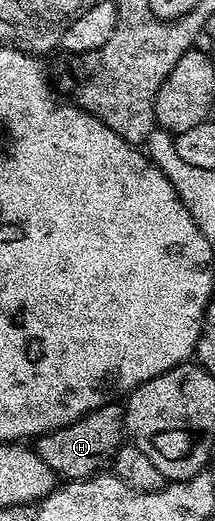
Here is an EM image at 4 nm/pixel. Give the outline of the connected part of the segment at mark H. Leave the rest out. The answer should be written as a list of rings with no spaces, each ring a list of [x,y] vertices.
[[[119,402],[107,403],[105,407],[94,409],[78,421],[66,425],[62,429],[54,429],[50,433],[39,436],[35,440],[34,449],[52,466],[57,476],[65,480],[88,479],[97,474],[104,462],[111,460],[120,450],[126,439],[124,426],[124,409]]]

